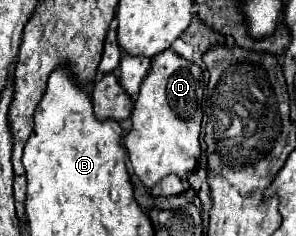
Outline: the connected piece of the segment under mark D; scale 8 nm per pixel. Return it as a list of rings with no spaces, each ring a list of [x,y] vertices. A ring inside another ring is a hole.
[[[171,48],[151,58],[151,72],[143,78],[139,94],[135,98],[135,106],[131,112],[131,130],[125,136],[125,148],[129,154],[129,162],[137,178],[147,186],[153,188],[153,194],[161,196],[177,196],[183,192],[183,184],[179,180],[187,178],[191,170],[197,166],[197,156],[201,154],[199,134],[201,134],[201,100],[203,100],[203,82],[201,82],[201,68]]]

